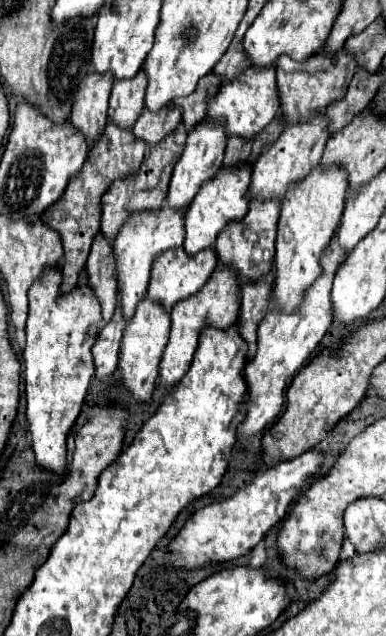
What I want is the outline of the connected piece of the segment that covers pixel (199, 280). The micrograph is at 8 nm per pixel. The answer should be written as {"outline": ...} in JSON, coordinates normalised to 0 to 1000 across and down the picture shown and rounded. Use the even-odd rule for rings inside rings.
{"outline":[[[472,388],[440,392],[440,395],[420,398],[394,417],[394,432],[389,432],[389,448],[383,448],[383,470],[415,473],[415,480],[430,489],[446,489],[446,483],[461,473],[492,467],[497,461],[513,461],[534,448],[544,432],[560,426],[560,420],[565,420],[565,407],[560,407],[554,392],[534,392],[528,398],[513,398],[503,404],[482,401],[482,395]]]}

